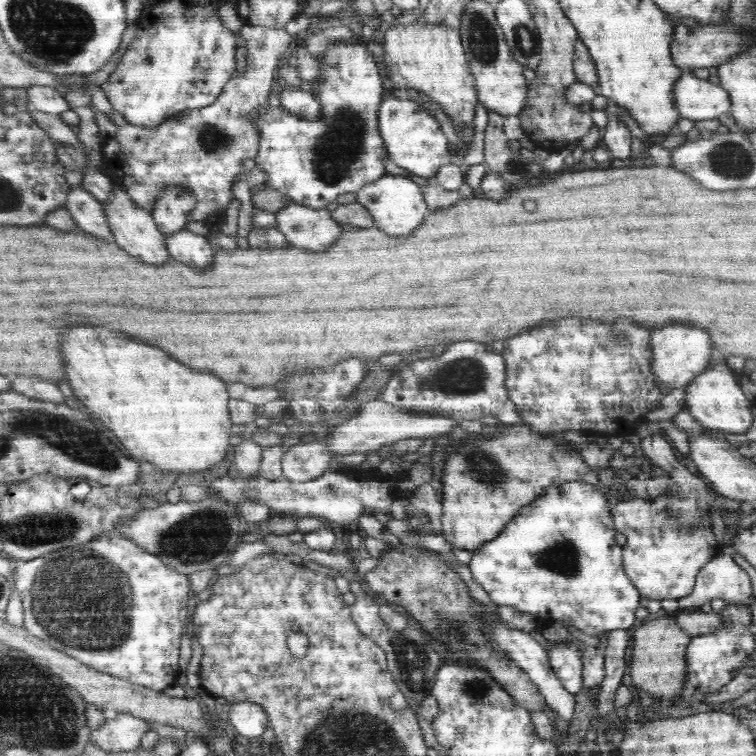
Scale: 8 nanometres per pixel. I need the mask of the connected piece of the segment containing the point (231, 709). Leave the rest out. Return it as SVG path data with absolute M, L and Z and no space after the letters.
M254 702L231 703L226 710L234 730L246 738L259 738L270 726L265 710Z

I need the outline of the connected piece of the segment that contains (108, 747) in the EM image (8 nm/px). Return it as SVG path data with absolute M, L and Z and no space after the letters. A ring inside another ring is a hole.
M117 713L109 715L96 730L91 730L90 741L107 753L130 752L140 749L144 733L157 725L128 713Z

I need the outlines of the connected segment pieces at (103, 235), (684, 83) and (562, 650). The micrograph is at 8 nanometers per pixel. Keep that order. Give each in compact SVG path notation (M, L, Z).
M81 186L72 187L64 204L80 231L99 239L113 240L104 216L104 206L88 190Z
M684 72L674 84L674 105L680 118L710 120L731 110L728 91L719 85Z
M552 643L547 650L550 666L554 675L562 682L564 689L576 695L582 687L584 661L578 645L572 643Z

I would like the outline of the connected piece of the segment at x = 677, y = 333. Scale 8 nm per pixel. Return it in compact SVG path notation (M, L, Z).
M674 324L674 326L664 326L652 332L652 358L651 371L655 382L663 388L674 390L687 384L696 378L705 368L711 364L709 362L720 357L716 350L713 350L712 342L708 334L700 328L694 326L684 326L684 324Z

